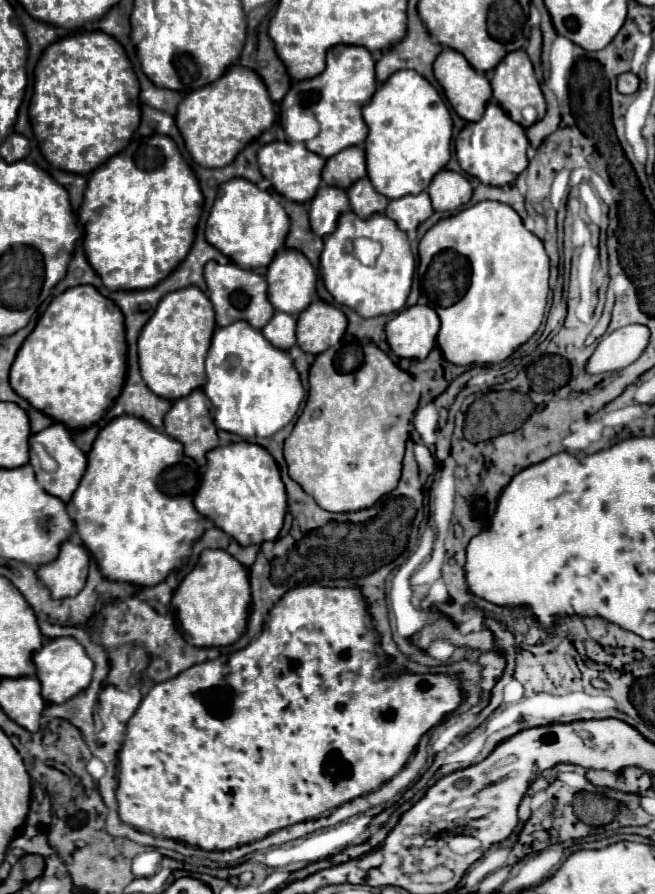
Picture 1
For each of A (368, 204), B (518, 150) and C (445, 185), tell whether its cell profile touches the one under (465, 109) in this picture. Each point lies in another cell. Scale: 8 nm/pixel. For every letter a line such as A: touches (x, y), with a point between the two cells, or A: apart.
A: apart
B: touches (482, 114)
C: apart

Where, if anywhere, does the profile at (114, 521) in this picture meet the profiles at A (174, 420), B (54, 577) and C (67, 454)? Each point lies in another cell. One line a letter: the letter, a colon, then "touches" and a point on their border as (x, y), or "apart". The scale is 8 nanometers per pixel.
A: touches (172, 436)
B: touches (86, 548)
C: touches (81, 478)

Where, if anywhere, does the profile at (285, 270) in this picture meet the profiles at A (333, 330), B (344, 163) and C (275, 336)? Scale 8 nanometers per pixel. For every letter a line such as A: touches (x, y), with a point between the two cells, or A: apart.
A: touches (307, 307)
B: apart
C: touches (286, 312)

